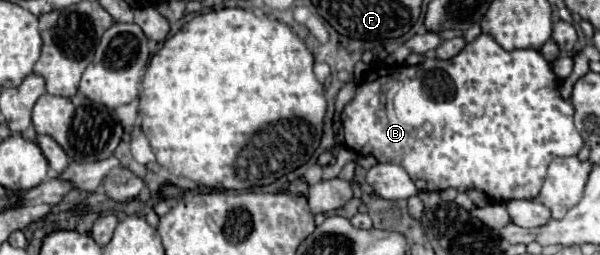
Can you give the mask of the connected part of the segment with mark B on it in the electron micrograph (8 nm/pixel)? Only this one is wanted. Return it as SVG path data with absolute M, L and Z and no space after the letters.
M482 33L476 41L468 43L456 57L442 61L442 59L424 59L422 63L408 67L400 65L392 69L390 73L380 73L378 67L370 71L364 81L358 85L354 99L344 107L342 111L342 123L344 123L344 141L350 149L354 149L358 155L374 155L380 163L396 163L404 167L404 171L410 175L418 191L442 191L448 187L454 187L456 191L468 191L478 189L484 191L492 201L506 203L512 199L532 199L538 195L546 169L554 157L570 157L578 155L584 141L580 133L574 129L574 107L570 101L564 101L558 93L558 79L554 77L550 63L540 55L540 51L526 49L526 51L506 51L502 49L490 35Z

